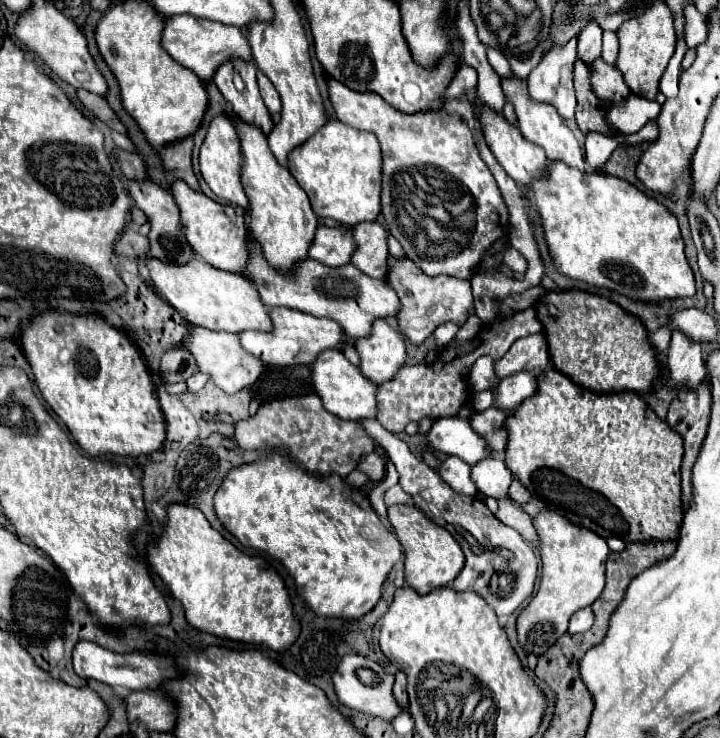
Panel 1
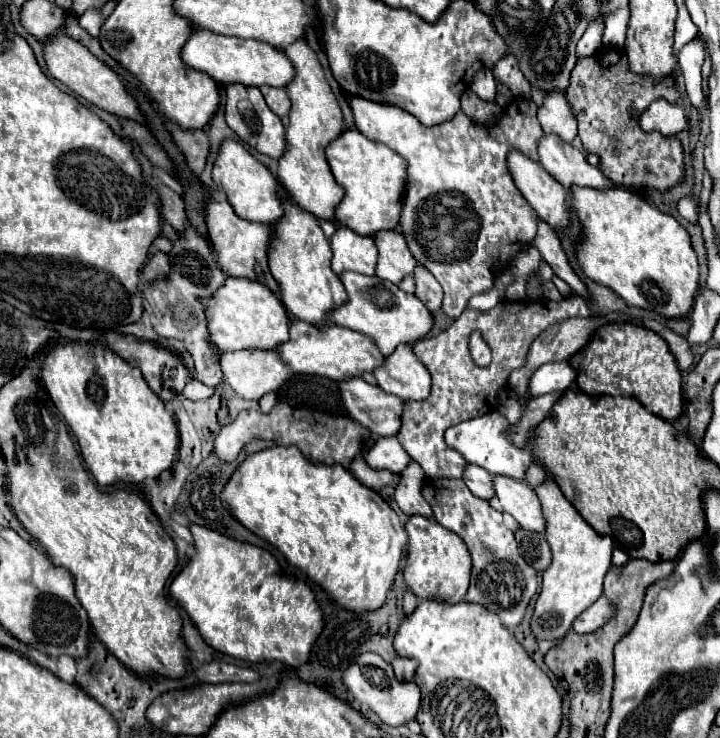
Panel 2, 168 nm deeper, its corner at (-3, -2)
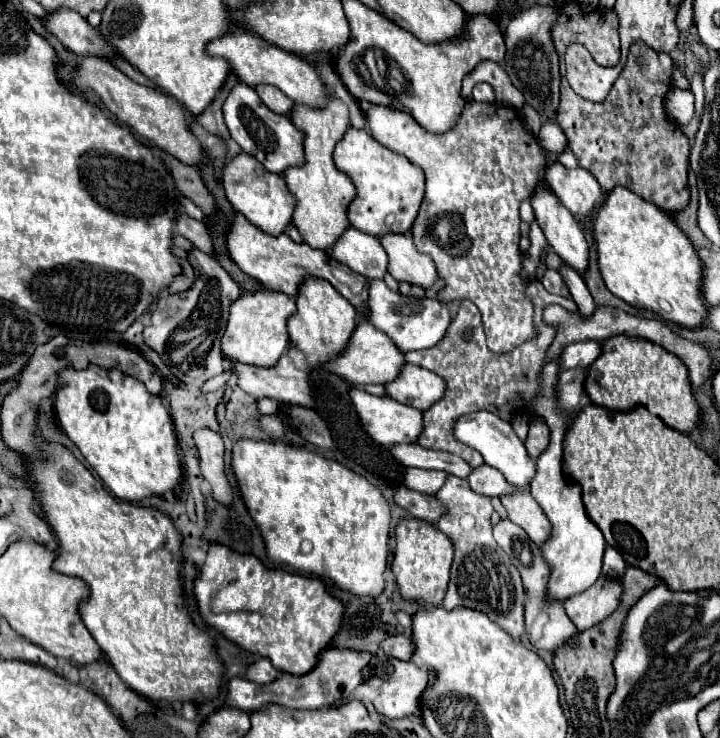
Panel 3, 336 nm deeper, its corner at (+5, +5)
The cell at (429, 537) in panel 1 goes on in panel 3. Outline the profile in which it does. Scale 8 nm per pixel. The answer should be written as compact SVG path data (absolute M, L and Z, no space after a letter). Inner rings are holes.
M405 518L399 522L395 532L395 554L391 570L397 578L397 586L403 598L423 600L429 606L441 606L445 598L449 572L453 562L453 542L441 530L437 530L427 520Z

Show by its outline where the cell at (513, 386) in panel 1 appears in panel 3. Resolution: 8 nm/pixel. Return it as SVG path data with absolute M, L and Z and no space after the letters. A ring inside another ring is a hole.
M587 340L587 342L575 342L565 346L565 350L561 352L561 360L559 360L559 370L565 372L569 368L587 368L589 364L595 362L595 358L601 354L601 344L595 340Z

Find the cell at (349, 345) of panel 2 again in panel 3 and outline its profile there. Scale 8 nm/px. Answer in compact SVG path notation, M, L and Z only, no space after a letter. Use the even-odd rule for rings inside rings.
M359 322L357 328L353 330L353 336L349 338L349 344L345 346L345 352L341 356L335 356L333 360L325 360L321 366L323 370L347 380L353 386L365 386L365 384L387 384L397 378L401 372L405 358L403 352L389 340L389 336L369 322Z

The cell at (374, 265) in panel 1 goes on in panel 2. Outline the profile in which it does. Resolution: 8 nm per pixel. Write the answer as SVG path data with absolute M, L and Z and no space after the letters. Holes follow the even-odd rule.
M379 231L373 239L379 249L377 275L381 279L387 279L397 285L407 275L413 275L417 261L411 255L411 251L399 231Z

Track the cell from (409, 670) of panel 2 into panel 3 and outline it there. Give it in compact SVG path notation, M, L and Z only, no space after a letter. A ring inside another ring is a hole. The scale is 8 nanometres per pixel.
M391 636L379 644L379 650L397 660L409 660L413 654L413 646L409 642L411 642L409 636Z

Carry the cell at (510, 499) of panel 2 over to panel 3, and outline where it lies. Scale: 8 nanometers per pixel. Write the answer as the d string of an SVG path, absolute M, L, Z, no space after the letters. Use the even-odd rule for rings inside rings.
M513 488L513 492L501 496L501 502L507 510L507 518L521 526L537 546L551 536L551 524L547 516L527 488Z

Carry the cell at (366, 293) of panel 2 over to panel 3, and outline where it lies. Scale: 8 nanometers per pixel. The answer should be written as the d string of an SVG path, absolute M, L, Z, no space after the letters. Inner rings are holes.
M369 280L369 320L381 332L385 332L401 352L431 348L445 334L451 314L447 306L433 298L413 298L387 288L383 280Z

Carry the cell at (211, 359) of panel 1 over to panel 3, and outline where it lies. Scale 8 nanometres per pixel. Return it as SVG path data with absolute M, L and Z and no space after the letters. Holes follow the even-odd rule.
M283 354L273 368L255 368L235 360L231 360L231 364L233 372L237 374L239 388L251 394L253 398L267 396L277 402L313 408L309 376L307 372L299 370L287 354Z

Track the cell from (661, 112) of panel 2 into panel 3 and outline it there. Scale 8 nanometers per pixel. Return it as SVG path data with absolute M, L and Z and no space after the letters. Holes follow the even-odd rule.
M671 88L667 98L665 98L665 110L667 110L667 116L675 124L687 126L693 118L693 94L691 94L691 90Z

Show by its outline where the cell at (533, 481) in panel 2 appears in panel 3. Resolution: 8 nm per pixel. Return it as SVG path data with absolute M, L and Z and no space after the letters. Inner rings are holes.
M535 418L529 424L529 434L525 440L525 448L533 460L537 460L539 454L549 446L549 438L551 438L551 432L547 422L543 418Z

